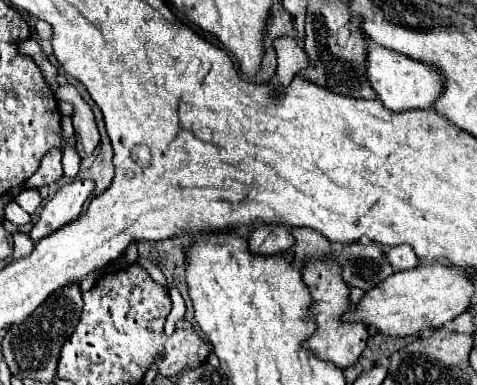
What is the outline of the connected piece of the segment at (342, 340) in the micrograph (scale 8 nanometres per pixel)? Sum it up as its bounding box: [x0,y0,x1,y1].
[303,257,369,369]

